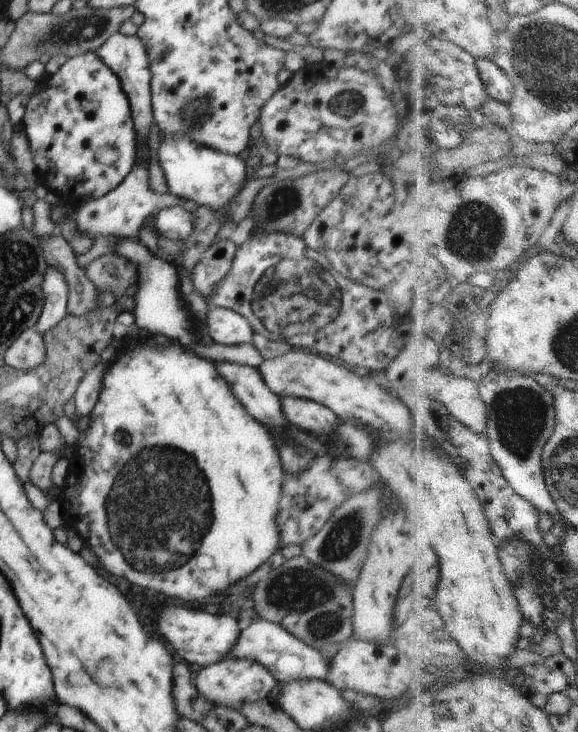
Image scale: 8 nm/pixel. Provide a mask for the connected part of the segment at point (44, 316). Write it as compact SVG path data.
M47 266L41 287L44 302L36 329L43 335L56 326L59 320L64 319L67 314L67 282L63 272L59 268Z

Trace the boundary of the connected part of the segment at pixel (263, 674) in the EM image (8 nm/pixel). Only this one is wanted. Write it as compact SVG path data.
M224 659L202 667L196 674L194 686L212 705L225 706L240 711L244 703L273 697L279 683L267 668L257 662L248 659Z

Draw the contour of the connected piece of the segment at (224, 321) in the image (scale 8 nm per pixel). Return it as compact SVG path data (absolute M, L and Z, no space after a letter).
M212 306L205 316L208 334L218 344L250 343L254 331L249 322L235 310Z

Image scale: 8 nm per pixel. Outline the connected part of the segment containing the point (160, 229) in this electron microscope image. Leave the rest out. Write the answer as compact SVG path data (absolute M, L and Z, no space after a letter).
M181 204L163 208L155 215L155 230L165 239L184 242L193 231L190 215Z

